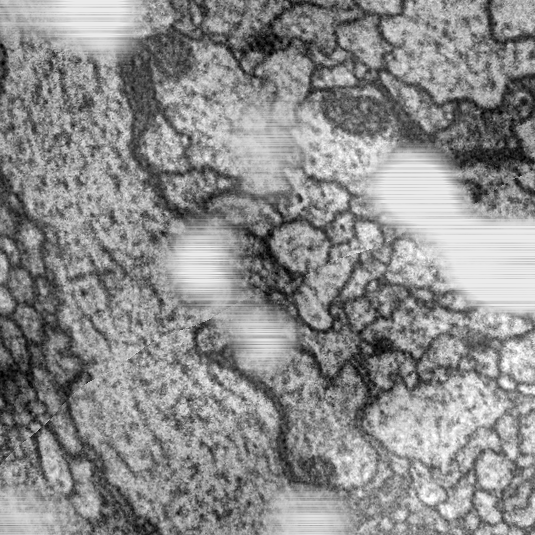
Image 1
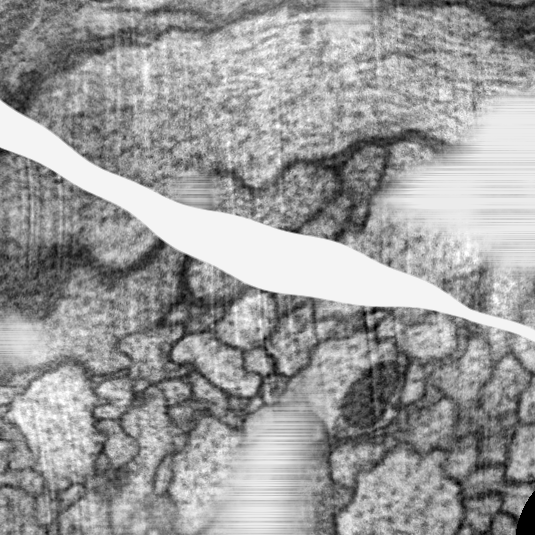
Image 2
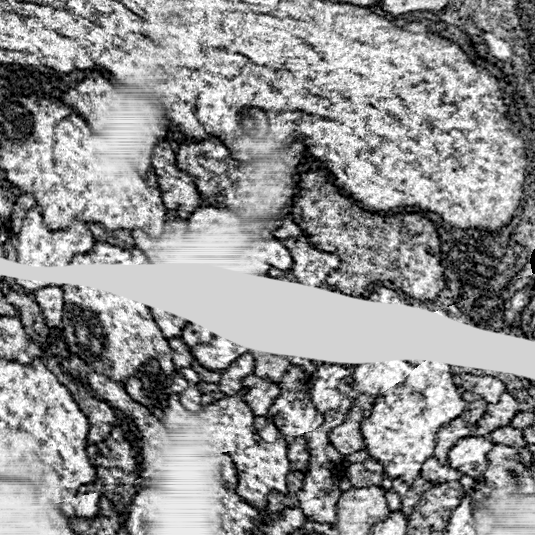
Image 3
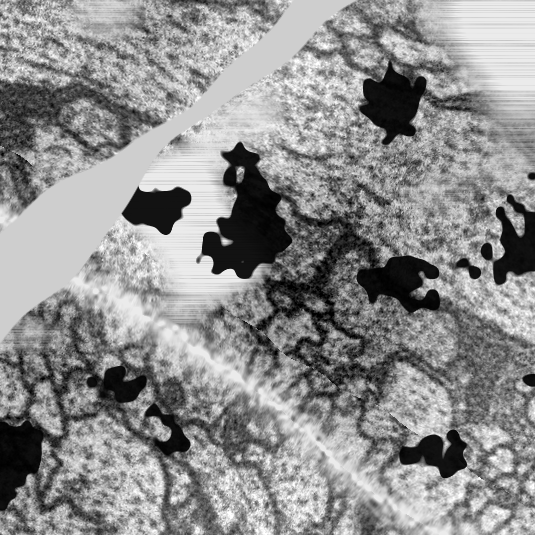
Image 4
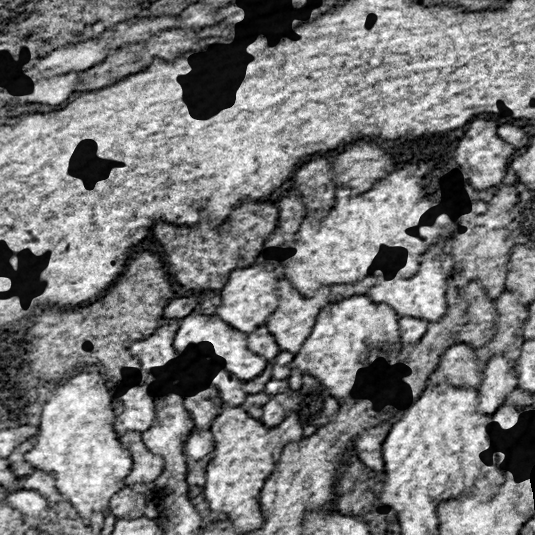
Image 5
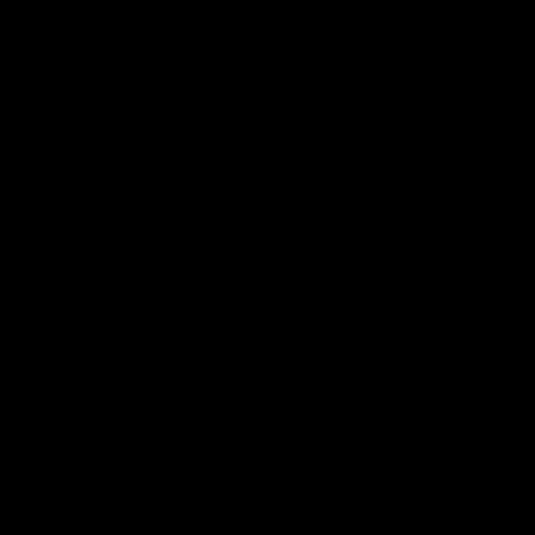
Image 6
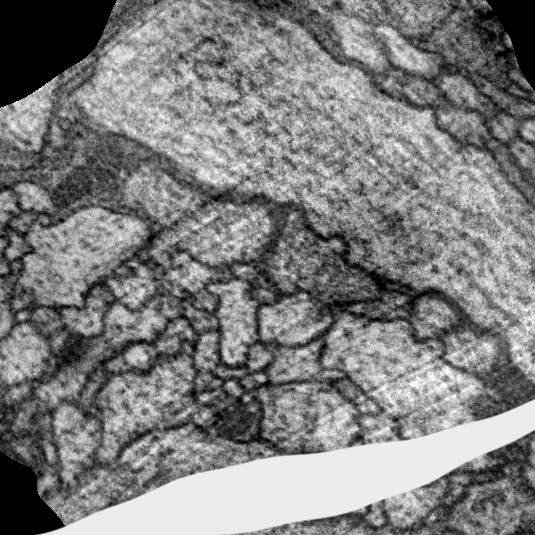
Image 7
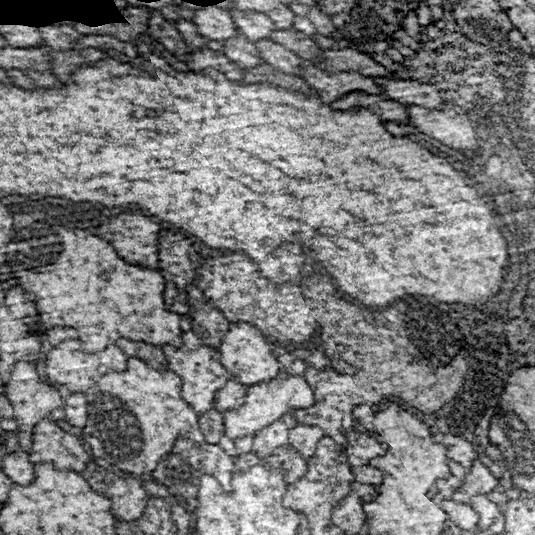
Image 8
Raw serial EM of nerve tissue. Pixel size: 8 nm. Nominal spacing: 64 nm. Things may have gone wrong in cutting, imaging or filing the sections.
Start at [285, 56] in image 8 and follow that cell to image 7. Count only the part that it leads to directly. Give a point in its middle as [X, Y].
[505, 129]

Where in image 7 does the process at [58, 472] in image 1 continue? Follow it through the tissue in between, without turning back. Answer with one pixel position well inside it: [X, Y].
[417, 62]

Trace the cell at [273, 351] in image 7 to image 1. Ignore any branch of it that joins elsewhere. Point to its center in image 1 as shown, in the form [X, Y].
[340, 231]

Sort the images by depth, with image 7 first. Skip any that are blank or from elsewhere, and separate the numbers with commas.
7, 4, 5, 3, 1, 2, 8

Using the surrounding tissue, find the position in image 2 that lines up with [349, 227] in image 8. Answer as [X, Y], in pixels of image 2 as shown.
[167, 153]

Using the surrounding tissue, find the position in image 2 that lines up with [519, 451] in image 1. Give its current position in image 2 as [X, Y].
[4, 482]

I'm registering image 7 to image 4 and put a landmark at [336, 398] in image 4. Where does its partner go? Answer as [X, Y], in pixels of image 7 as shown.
[175, 314]

